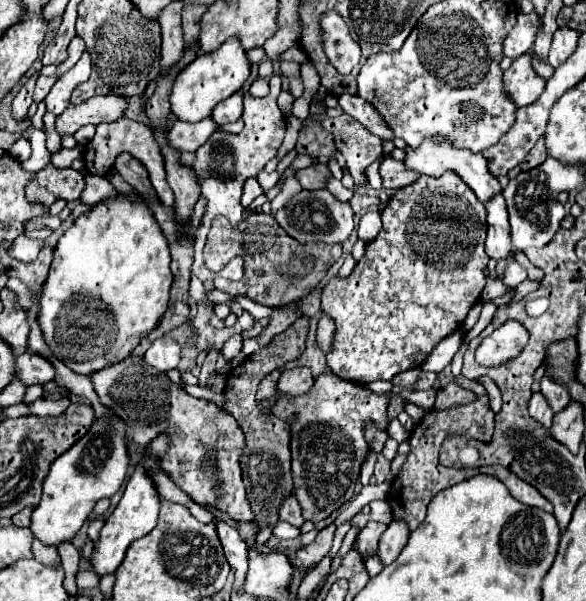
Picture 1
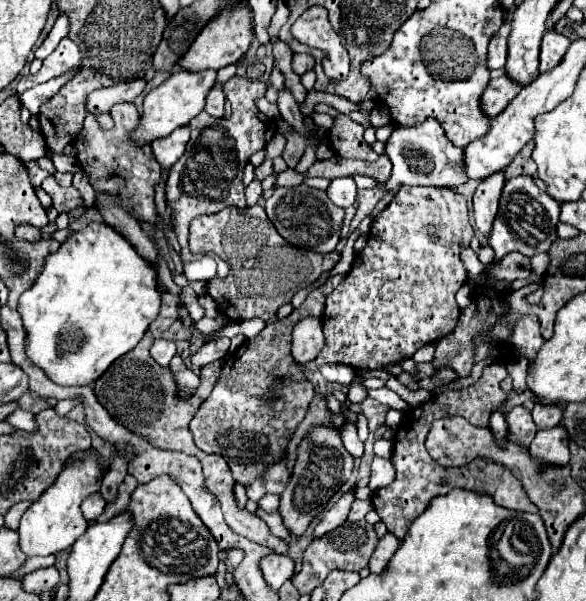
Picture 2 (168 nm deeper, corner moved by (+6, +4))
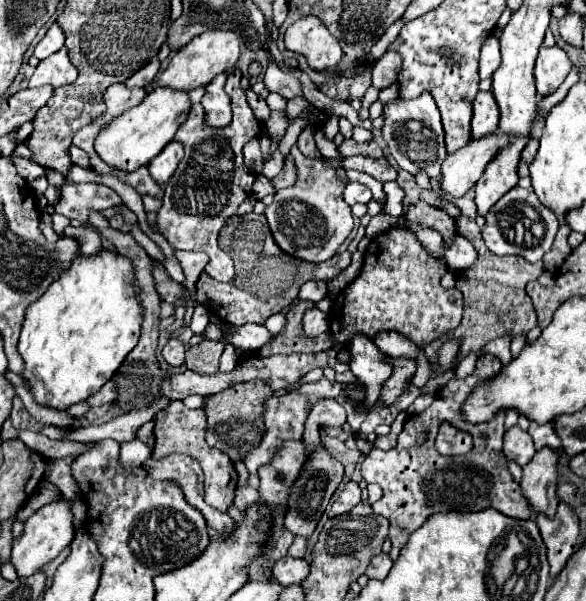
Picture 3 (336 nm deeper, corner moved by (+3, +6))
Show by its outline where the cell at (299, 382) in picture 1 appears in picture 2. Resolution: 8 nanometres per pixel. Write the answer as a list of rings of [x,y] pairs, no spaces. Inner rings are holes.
[[[305,318],[293,328],[293,354],[297,354],[299,364],[315,360],[325,346],[325,336],[319,318]]]

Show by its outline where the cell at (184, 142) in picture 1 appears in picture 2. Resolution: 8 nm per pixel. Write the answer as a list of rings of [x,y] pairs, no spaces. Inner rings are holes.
[[[181,126],[173,130],[169,136],[153,142],[153,154],[163,170],[169,170],[179,156],[185,152],[185,146],[189,142],[189,126]]]

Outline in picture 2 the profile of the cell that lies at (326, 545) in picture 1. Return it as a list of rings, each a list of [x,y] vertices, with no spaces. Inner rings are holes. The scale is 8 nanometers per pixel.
[[[351,492],[343,494],[343,498],[341,498],[341,500],[339,500],[339,502],[337,502],[337,504],[323,516],[323,520],[315,526],[313,538],[321,538],[321,536],[325,536],[327,532],[331,532],[333,528],[341,526],[341,524],[345,522],[347,514],[349,514],[349,508],[351,508],[353,500],[355,500],[355,496],[353,496]]]

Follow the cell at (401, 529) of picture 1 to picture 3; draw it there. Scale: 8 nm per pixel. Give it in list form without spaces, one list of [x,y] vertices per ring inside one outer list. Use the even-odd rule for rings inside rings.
[[[378,554],[378,556],[372,558],[372,562],[370,562],[368,570],[366,570],[366,576],[372,578],[372,580],[384,580],[388,576],[390,568],[392,568],[390,556],[388,554]]]

